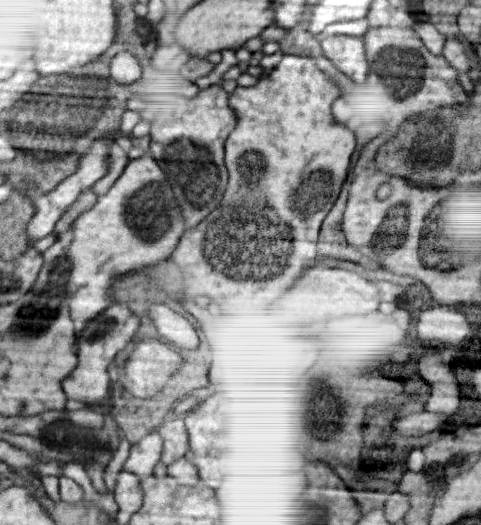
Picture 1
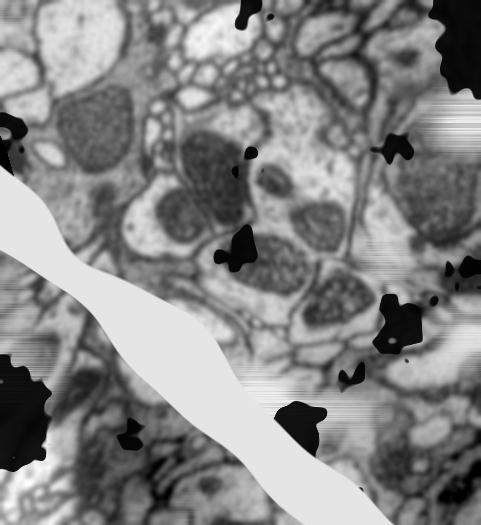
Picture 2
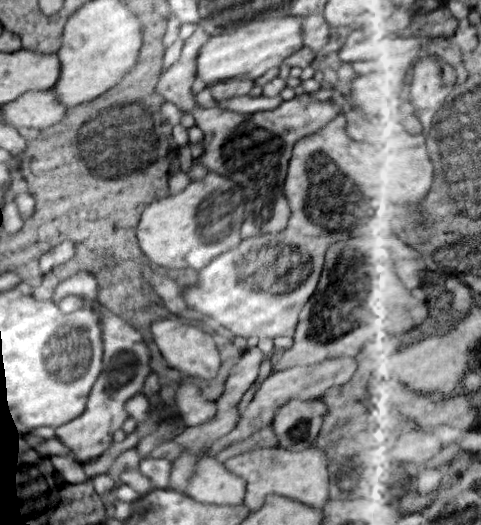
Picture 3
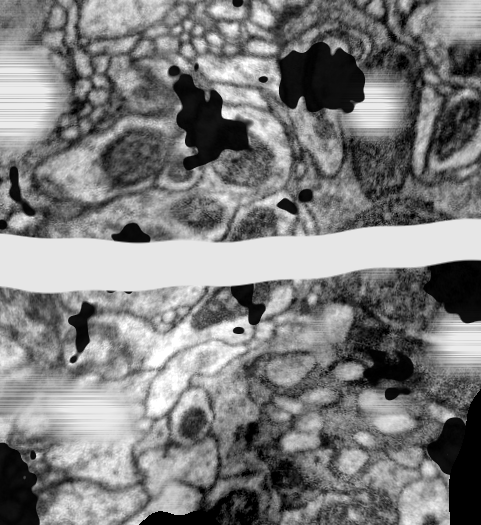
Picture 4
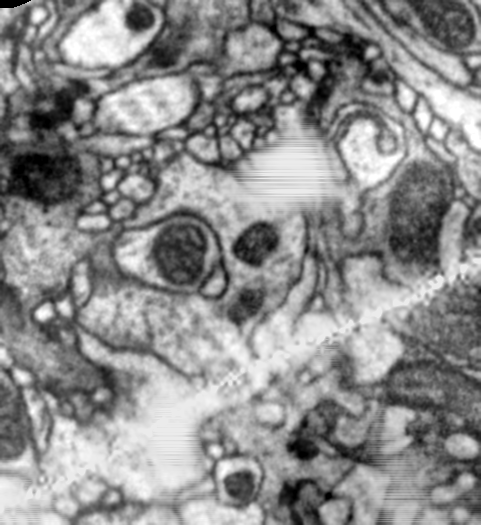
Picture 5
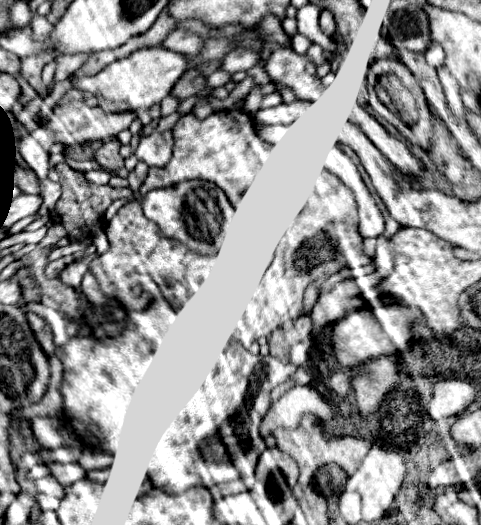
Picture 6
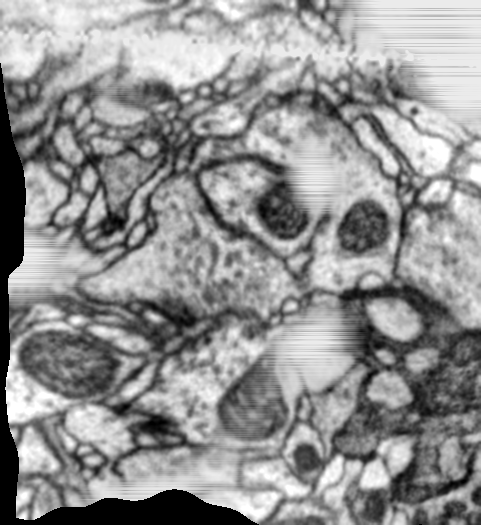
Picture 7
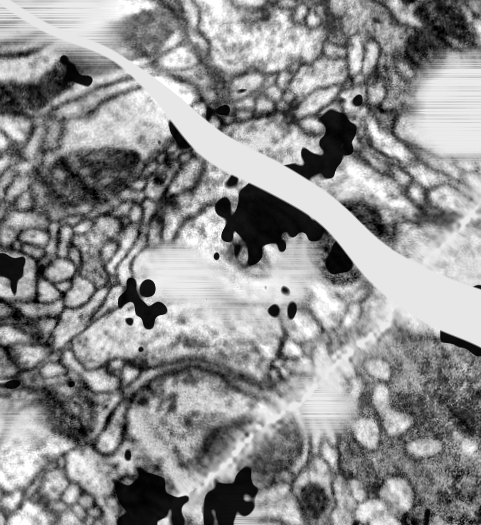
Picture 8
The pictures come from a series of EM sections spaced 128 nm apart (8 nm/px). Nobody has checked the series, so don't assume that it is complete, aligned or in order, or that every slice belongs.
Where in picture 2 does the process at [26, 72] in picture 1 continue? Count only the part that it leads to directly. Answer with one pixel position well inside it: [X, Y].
[31, 109]

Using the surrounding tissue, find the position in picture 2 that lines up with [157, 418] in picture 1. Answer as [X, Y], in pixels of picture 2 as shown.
[138, 482]

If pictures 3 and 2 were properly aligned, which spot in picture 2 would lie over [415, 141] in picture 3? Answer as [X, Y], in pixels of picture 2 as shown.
[381, 167]

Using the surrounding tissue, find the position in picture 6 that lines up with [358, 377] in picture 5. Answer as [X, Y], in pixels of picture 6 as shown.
[376, 349]

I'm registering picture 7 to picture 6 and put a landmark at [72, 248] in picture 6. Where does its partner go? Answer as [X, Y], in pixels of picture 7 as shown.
[126, 248]

